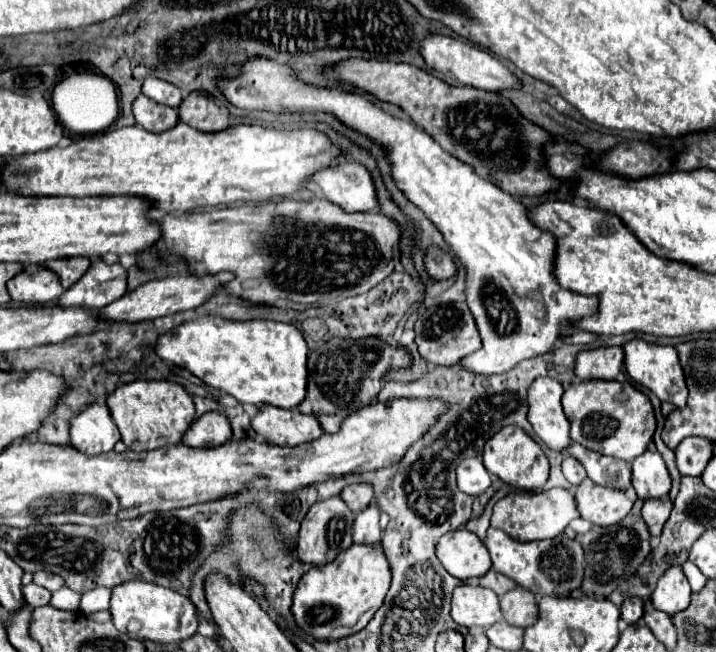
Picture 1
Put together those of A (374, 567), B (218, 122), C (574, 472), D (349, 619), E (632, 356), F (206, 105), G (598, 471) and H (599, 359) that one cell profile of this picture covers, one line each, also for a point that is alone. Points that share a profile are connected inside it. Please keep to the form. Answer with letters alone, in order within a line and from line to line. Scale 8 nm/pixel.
A D
B F
C
E
G
H

